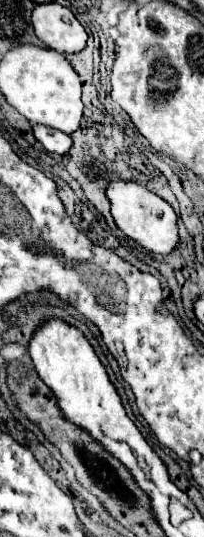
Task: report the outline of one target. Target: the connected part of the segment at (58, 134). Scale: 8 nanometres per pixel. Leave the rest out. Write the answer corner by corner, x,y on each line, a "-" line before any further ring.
32,125
32,133
44,145
44,149
50,151
50,153
66,155
72,147
70,135
66,135
62,131
56,131
56,129
50,129
50,127
44,127
44,125

